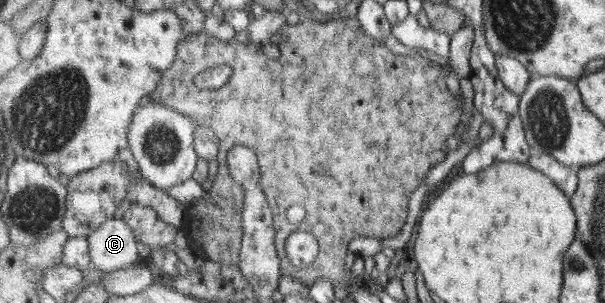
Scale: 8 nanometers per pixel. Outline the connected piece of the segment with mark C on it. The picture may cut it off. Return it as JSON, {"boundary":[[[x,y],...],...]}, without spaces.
{"boundary":[[[124,218],[104,222],[87,239],[91,247],[91,262],[102,272],[122,272],[141,261],[137,238]]]}

